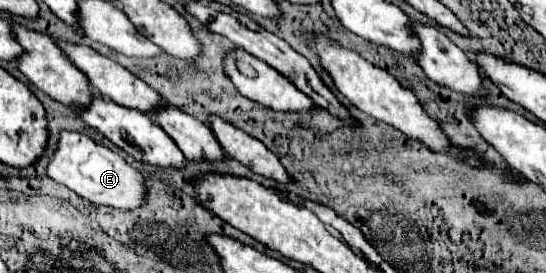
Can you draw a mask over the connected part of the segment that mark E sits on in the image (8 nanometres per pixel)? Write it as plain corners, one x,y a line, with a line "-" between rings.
62,131
56,155
48,165
48,177
54,179
56,183
70,187
82,199
88,199
94,205
132,211
136,207
142,207
148,197
148,185
144,181
144,175
138,169
128,165
112,149
94,143
90,137
82,133

